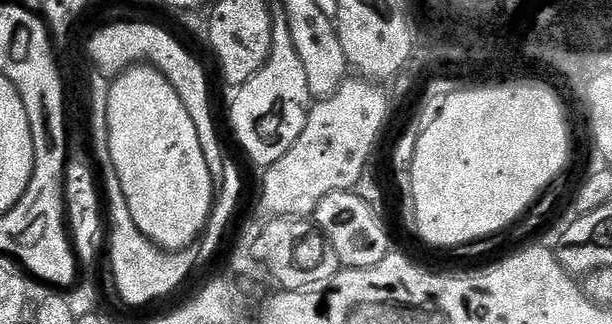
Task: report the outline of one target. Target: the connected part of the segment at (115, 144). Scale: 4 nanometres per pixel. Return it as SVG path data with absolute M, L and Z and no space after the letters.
M140 62L124 67L110 81L107 122L112 166L137 230L164 252L190 249L202 237L211 217L217 180L211 175L185 102L169 86L165 74Z

